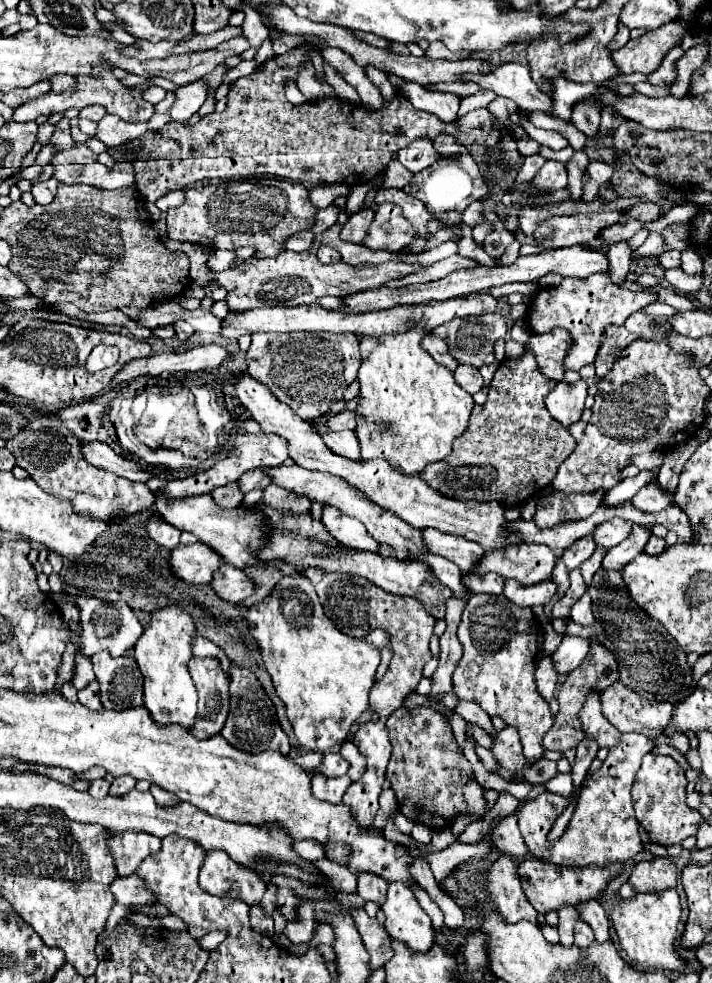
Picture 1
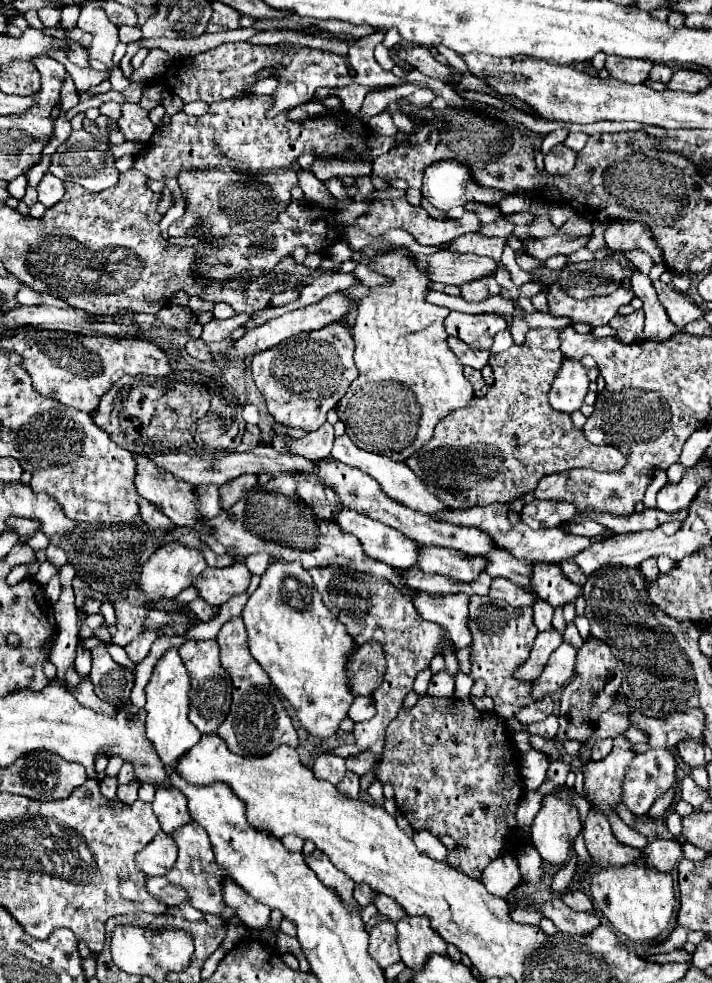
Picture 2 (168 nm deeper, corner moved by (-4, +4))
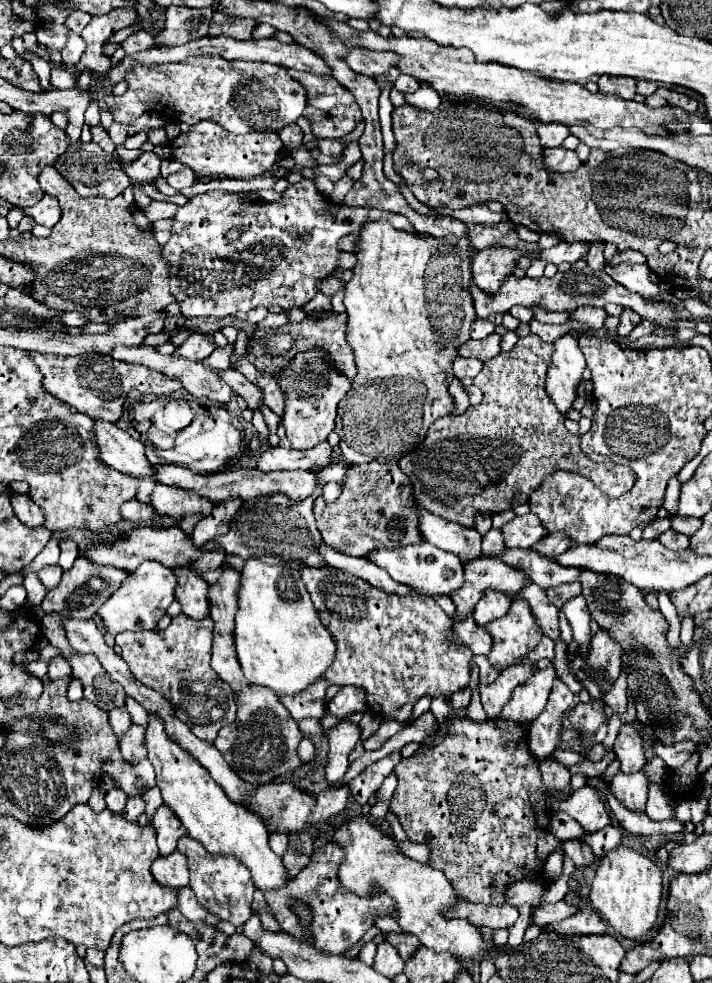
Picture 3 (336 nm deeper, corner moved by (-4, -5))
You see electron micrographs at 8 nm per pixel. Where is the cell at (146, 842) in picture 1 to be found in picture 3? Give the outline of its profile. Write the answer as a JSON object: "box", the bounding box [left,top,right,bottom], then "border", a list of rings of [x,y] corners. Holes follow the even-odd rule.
{"box":[150,851,188,887],"border":[[[174,851],[170,855],[160,855],[158,859],[154,859],[150,871],[160,885],[166,885],[166,887],[186,887],[188,885],[188,867],[180,851]]]}

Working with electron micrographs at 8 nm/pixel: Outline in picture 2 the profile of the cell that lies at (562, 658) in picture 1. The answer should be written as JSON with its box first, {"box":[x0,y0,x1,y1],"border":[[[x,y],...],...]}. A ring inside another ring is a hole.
{"box":[532,642,576,702],"border":[[[562,642],[550,656],[548,666],[544,666],[544,672],[540,674],[540,678],[532,682],[532,698],[540,702],[542,698],[560,690],[574,676],[572,672],[574,662],[576,662],[576,648]]]}

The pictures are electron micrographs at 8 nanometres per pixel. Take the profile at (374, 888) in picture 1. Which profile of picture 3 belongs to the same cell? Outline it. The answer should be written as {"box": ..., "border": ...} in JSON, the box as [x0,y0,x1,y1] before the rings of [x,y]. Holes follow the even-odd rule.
{"box":[382,933,420,959],"border":[[[382,933],[382,935],[388,943],[392,943],[400,951],[402,959],[408,959],[410,951],[420,947],[420,941],[412,933]]]}

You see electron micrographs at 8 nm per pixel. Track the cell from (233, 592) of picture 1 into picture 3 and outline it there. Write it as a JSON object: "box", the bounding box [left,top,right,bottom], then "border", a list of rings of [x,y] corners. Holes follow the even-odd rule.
{"box":[176,569,210,619],"border":[[[176,569],[178,585],[176,585],[176,599],[182,605],[182,613],[192,619],[204,619],[210,615],[210,599],[208,589],[210,583],[206,583],[200,575],[192,575],[186,569]]]}

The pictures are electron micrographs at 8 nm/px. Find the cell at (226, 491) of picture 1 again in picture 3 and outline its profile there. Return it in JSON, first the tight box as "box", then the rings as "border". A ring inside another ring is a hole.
{"box":[152,485,214,521],"border":[[[160,485],[156,487],[156,495],[152,495],[152,507],[158,515],[166,513],[168,517],[174,517],[178,521],[180,517],[204,519],[214,505],[208,497],[202,497],[194,491],[172,485]]]}

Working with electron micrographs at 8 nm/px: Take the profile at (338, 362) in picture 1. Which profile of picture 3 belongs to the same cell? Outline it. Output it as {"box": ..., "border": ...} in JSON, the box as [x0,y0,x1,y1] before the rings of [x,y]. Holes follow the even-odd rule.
{"box":[274,347,350,449],"border":[[[316,347],[316,351],[304,351],[298,353],[288,361],[286,367],[276,371],[274,379],[278,381],[280,389],[284,391],[284,415],[280,417],[280,423],[286,429],[286,437],[290,439],[294,449],[310,449],[318,441],[324,441],[328,433],[334,429],[336,419],[336,407],[342,401],[342,397],[350,391],[350,379],[342,375],[334,363],[330,361],[328,351]]]}

